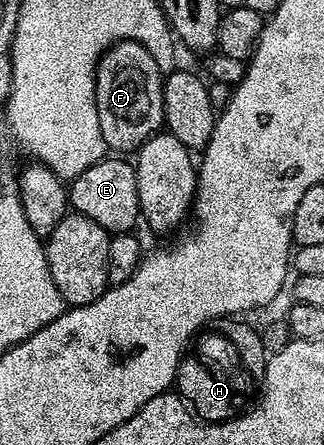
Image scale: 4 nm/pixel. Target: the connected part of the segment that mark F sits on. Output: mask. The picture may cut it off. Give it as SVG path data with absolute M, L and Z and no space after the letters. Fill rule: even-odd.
M121 40L100 58L94 75L96 114L100 118L100 134L111 153L137 153L145 140L163 131L166 122L163 83L164 74L156 66L156 58L140 42Z

